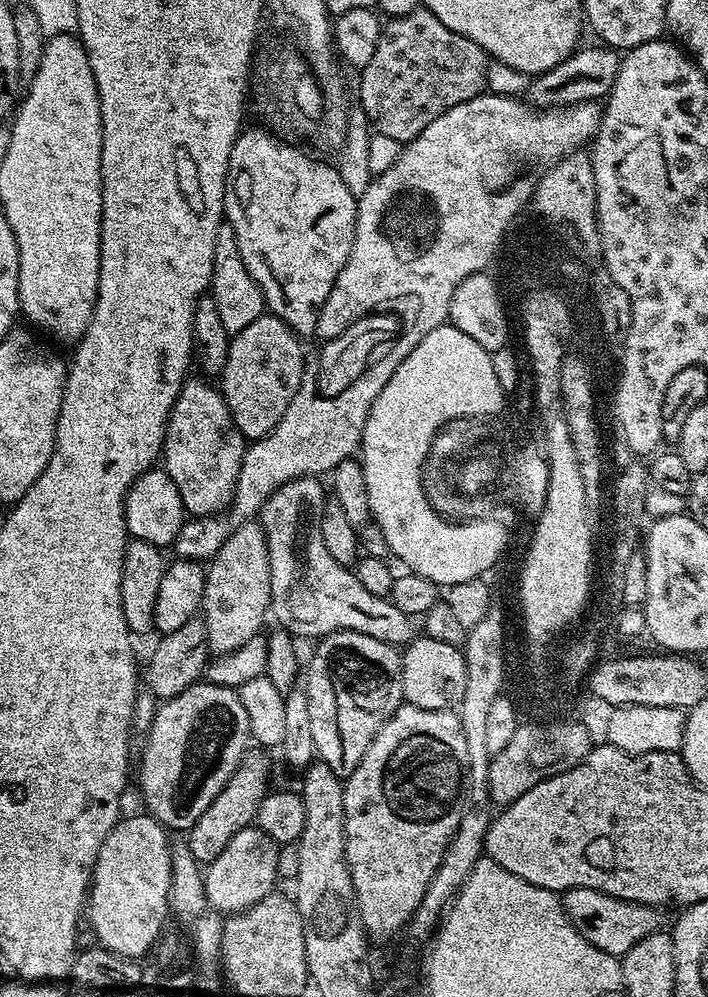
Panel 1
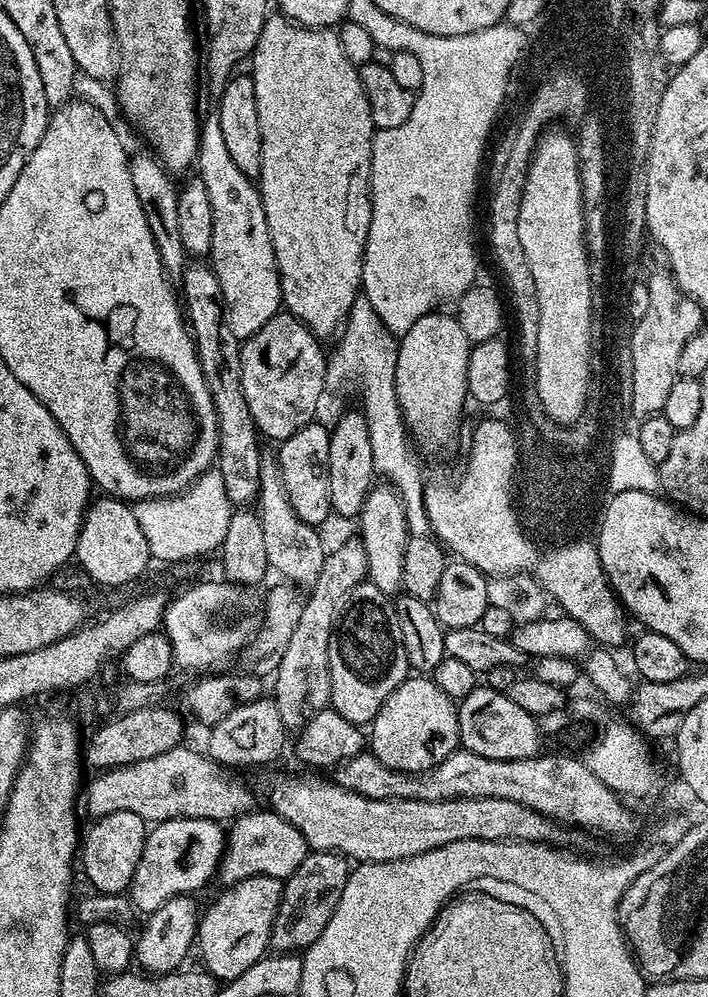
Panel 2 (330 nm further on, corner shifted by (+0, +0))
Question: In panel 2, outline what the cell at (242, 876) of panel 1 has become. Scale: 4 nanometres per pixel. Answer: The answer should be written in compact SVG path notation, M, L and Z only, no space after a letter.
M251 876L225 887L224 893L205 912L203 909L198 920L198 948L200 944L200 956L204 959L203 967L211 972L217 981L236 980L242 974L246 974L250 966L264 959L272 943L272 927L279 912L284 883L279 876Z

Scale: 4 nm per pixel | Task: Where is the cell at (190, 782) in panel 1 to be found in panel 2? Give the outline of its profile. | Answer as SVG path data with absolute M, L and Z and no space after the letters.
M261 698L234 709L222 722L211 725L208 736L207 755L221 766L232 764L268 764L284 752L285 713L275 699Z

